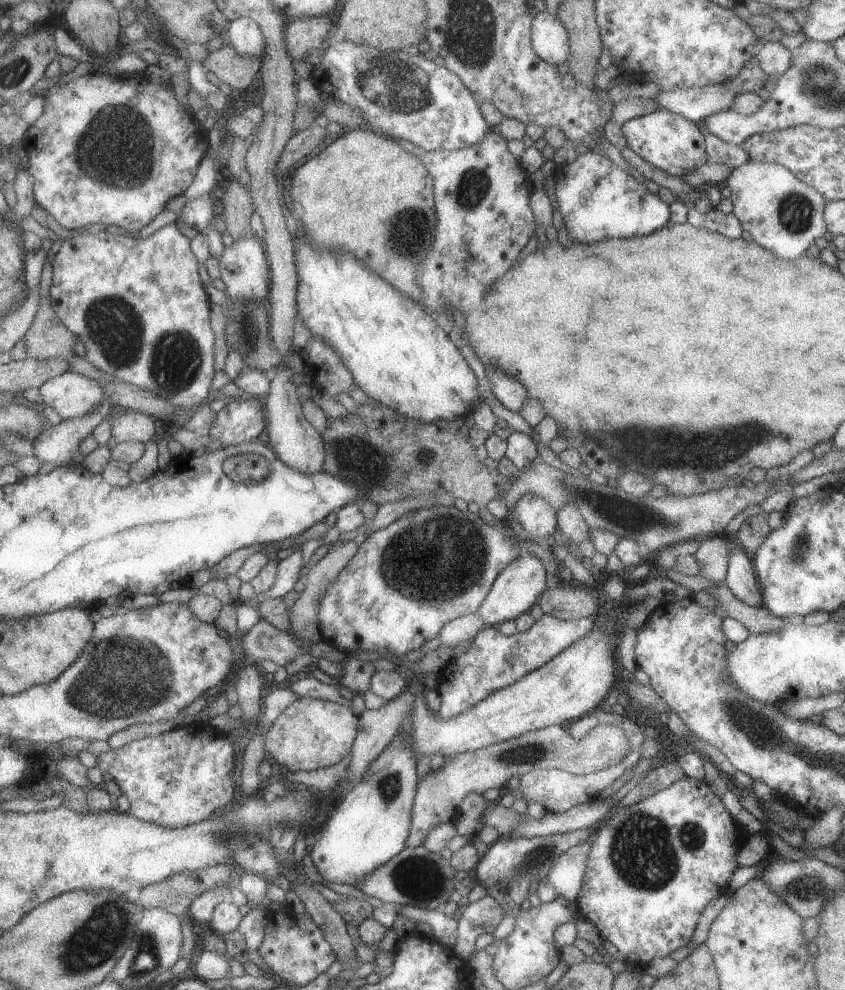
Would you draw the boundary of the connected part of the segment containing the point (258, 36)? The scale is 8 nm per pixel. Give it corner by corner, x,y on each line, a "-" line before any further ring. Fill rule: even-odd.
239,16
231,23
228,36
231,45
236,47
242,56
250,58
263,58
268,50
268,40
259,22
248,16

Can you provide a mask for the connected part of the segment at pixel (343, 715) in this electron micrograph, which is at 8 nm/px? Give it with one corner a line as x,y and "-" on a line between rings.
301,697
276,720
267,733
267,752
278,761
286,773
317,771
336,766
353,753
356,739
359,737
361,717
352,708
336,701
322,698

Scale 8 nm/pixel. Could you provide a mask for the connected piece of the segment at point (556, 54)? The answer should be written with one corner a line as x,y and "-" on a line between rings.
548,10
535,16
534,46
546,62
559,66
570,61
572,38
560,14

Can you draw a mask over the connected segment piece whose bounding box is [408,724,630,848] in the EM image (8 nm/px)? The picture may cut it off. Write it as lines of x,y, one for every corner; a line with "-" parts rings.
612,724
596,726
583,739
577,739
565,725
552,725
474,752
464,752
420,778
408,848
424,846
432,828
458,821
460,806
470,793
484,794
492,788
505,791
510,778
524,776
532,770
564,769
575,775
587,775
620,764
629,746
626,732

